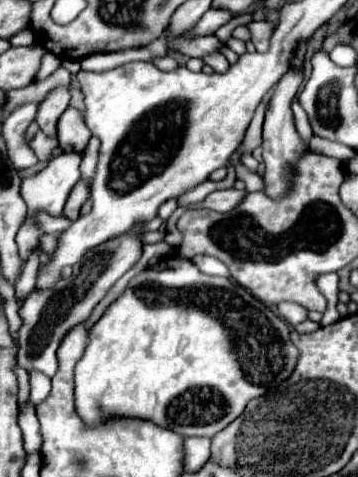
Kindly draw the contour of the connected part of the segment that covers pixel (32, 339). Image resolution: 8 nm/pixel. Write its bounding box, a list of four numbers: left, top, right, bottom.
[18,217,158,377]

